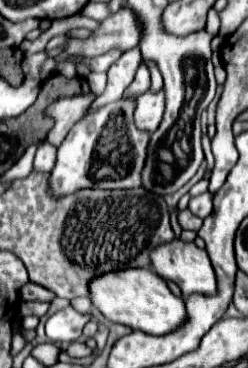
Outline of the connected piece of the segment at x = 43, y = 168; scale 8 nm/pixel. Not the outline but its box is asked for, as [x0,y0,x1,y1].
[34,142,56,174]

